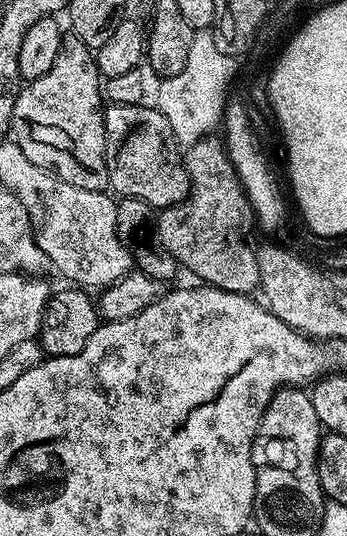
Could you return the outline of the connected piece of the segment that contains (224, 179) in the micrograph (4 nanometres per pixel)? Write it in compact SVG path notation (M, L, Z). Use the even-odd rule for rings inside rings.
M209 134L204 136L198 142L194 142L193 144L187 145L186 151L183 153L184 157L184 165L186 166L186 170L188 171L189 176L196 178L193 179L192 188L188 192L188 197L182 201L180 204L175 204L172 208L165 208L163 211L159 213L160 216L155 217L154 220L154 236L158 241L159 247L163 248L165 252L169 252L172 255L177 265L181 269L184 268L188 272L193 272L194 275L197 276L197 281L203 282L205 285L221 288L222 290L226 290L227 292L233 292L234 294L242 294L243 296L247 296L249 294L255 293L260 286L260 275L258 274L258 258L256 257L256 248L254 244L251 244L248 241L248 220L250 224L250 217L252 216L252 205L248 202L248 195L244 192L244 187L240 184L240 180L236 175L236 167L232 165L232 159L228 157L228 153L226 151L226 145L221 139L219 135Z

